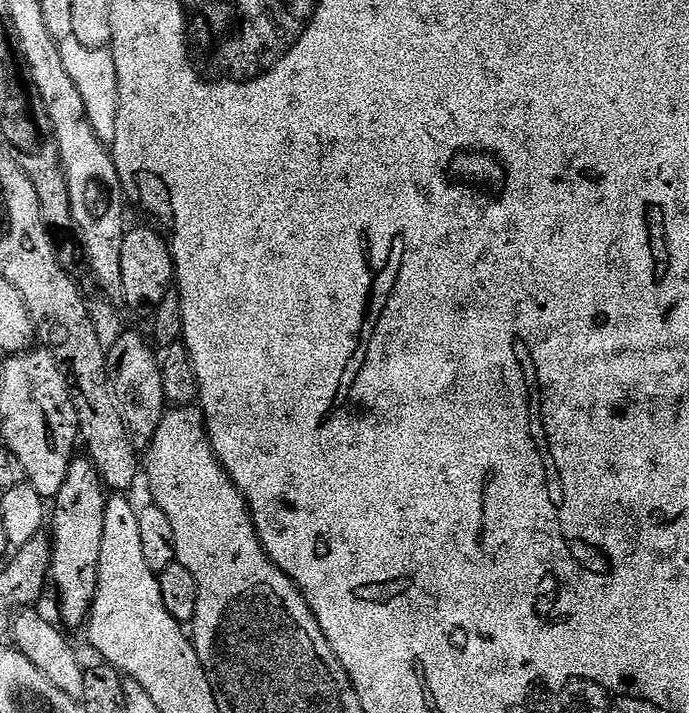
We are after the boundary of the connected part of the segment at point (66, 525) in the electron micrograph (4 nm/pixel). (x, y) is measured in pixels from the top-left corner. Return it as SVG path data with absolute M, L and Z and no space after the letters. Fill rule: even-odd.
M77 455L71 462L66 482L62 482L62 490L58 490L54 507L50 512L50 536L52 541L52 570L51 583L56 583L56 596L60 599L60 616L64 619L63 627L83 629L92 614L92 603L96 597L98 584L98 570L102 558L102 534L106 526L106 506L108 496L103 484L100 483L100 475L87 455Z

